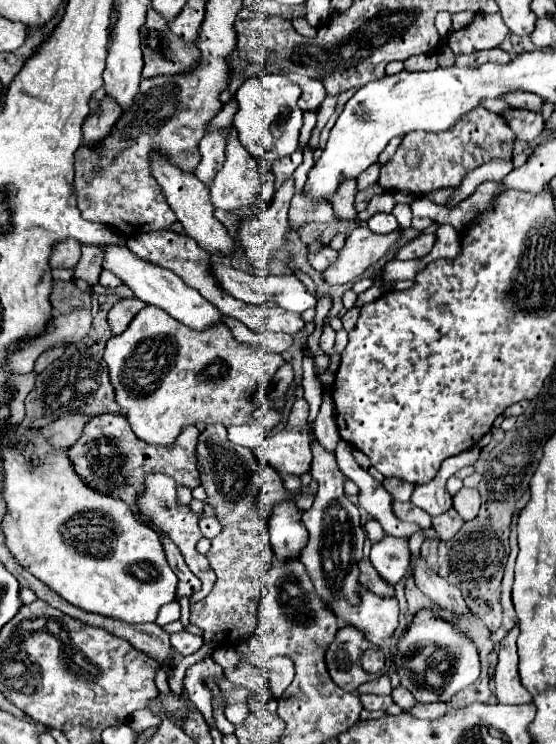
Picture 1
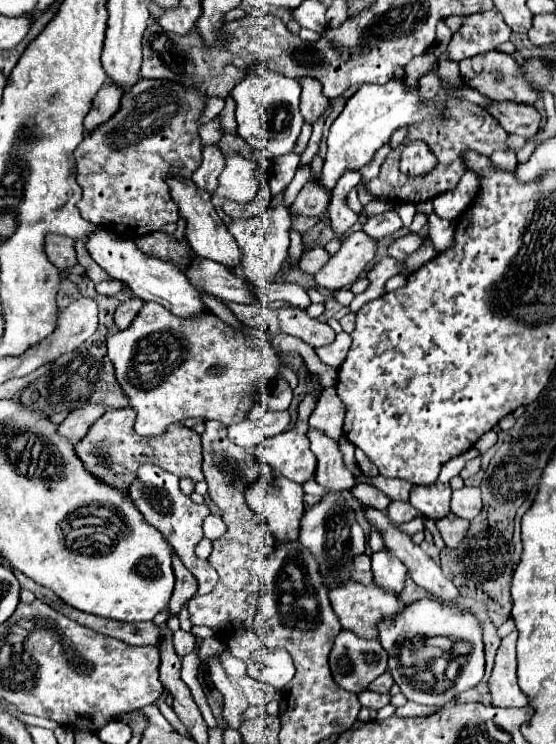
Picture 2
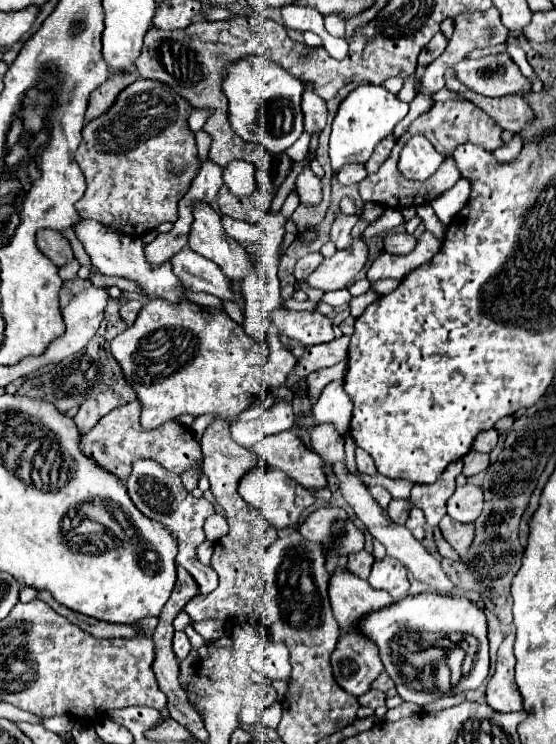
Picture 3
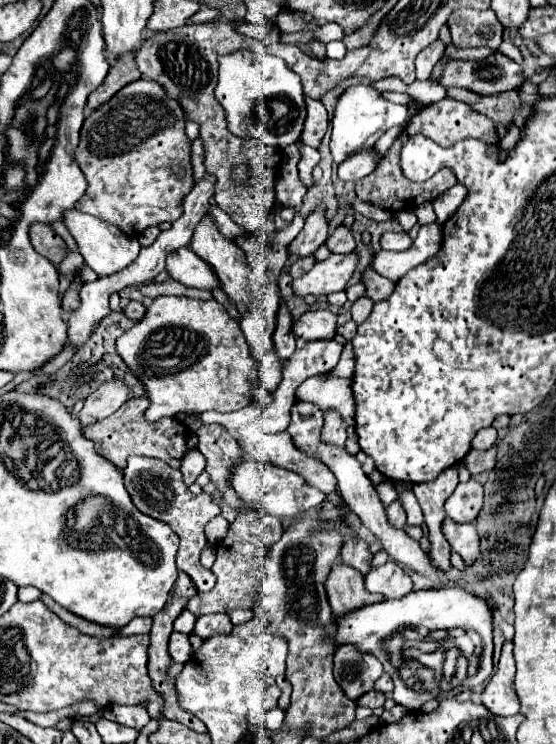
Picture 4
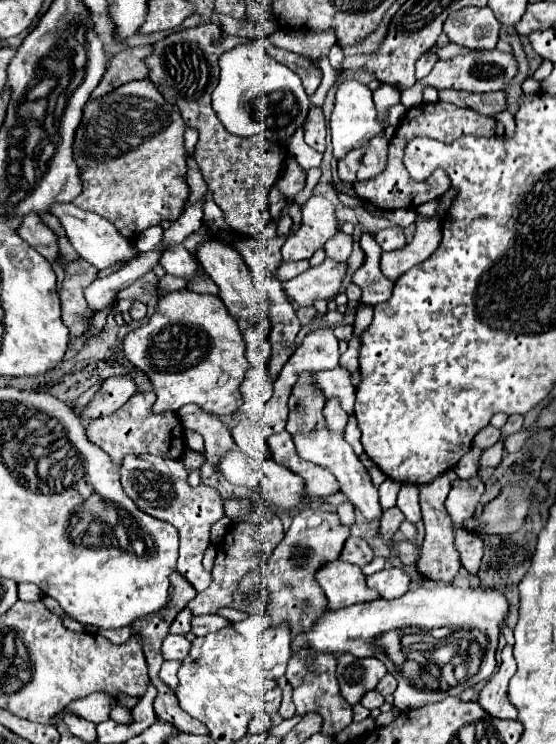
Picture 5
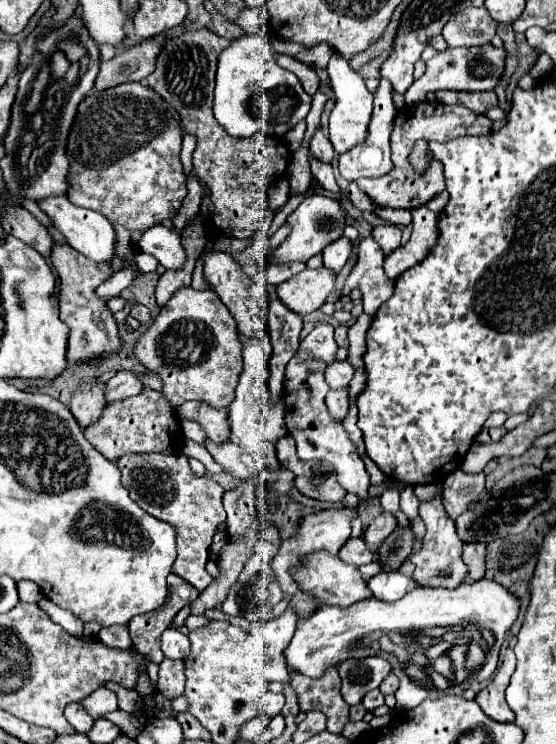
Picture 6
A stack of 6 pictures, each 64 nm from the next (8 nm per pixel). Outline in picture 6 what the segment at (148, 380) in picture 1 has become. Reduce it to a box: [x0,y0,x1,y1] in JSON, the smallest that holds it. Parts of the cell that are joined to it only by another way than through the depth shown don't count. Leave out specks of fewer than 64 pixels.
[136,286,242,408]

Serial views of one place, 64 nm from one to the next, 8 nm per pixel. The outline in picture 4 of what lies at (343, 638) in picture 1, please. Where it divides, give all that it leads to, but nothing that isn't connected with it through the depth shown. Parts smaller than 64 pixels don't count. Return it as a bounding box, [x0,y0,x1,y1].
[334,648,382,702]

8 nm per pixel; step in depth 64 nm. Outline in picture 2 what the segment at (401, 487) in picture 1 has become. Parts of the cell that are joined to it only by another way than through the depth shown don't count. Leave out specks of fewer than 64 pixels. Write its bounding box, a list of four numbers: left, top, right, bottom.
[355,473,412,501]

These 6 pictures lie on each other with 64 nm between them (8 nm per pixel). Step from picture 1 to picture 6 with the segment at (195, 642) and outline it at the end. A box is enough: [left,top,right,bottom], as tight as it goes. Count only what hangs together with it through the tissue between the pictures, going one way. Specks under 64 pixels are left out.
[162,630,190,658]

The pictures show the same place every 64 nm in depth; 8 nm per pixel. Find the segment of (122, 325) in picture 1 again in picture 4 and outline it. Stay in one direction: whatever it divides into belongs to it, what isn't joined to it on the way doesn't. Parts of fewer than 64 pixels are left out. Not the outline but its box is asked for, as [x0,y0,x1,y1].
[126,302,146,322]

